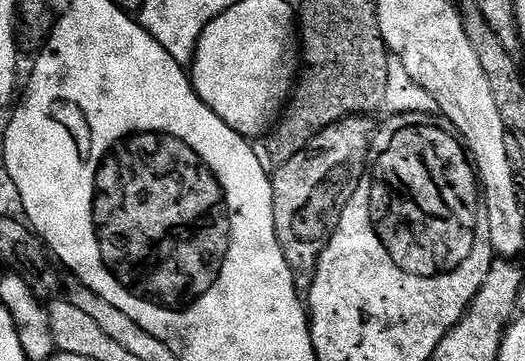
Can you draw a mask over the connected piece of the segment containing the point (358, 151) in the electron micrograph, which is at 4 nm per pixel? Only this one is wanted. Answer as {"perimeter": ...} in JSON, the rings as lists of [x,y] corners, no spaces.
{"perimeter":[[[368,116],[344,118],[335,122],[330,128],[318,132],[298,156],[279,163],[271,175],[272,195],[274,196],[274,228],[278,236],[278,244],[286,256],[286,264],[292,273],[296,289],[306,292],[312,287],[312,281],[318,268],[318,260],[324,249],[330,244],[334,232],[338,228],[338,220],[342,220],[342,212],[346,204],[360,187],[360,182],[366,177],[370,165],[370,151],[372,149],[372,136],[374,133],[373,119]]]}

